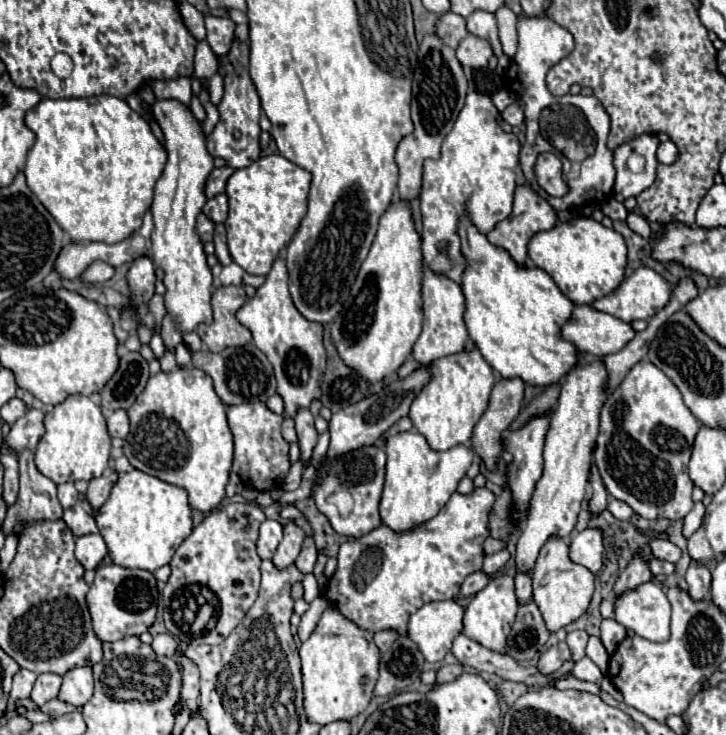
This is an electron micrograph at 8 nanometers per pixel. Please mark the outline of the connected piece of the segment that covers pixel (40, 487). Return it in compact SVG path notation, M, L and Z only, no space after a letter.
M22 449L18 453L20 465L20 495L18 501L8 507L6 519L2 523L4 533L20 533L24 521L34 519L60 519L62 507L56 497L54 481L44 477L34 463L34 453Z

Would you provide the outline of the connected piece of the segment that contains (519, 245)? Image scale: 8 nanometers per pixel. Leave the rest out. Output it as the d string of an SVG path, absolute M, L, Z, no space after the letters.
M520 185L516 189L516 195L514 195L514 211L512 211L512 215L508 219L504 219L502 223L498 223L498 227L494 231L488 233L488 241L492 245L500 247L500 249L506 249L510 253L510 257L516 261L516 265L526 267L526 263L528 263L528 241L536 233L552 229L556 223L558 223L556 211L548 205L548 201L538 197L530 187Z

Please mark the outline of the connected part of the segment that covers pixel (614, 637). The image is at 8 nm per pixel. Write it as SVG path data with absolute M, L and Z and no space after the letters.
M604 619L602 621L602 635L600 635L600 641L602 641L602 645L606 647L606 651L608 651L608 655L612 655L614 651L616 651L616 647L618 647L618 643L626 637L626 629L620 625L620 623L616 623L616 621L612 621L612 619Z

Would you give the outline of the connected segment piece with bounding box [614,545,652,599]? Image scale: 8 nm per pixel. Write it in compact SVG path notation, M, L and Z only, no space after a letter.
M644 545L644 555L634 555L634 557L632 557L630 565L622 571L622 575L618 577L618 581L616 581L616 585L614 585L614 599L620 597L620 595L624 595L626 591L634 591L634 589L638 589L640 585L644 585L644 583L650 581L652 573L650 573L650 569L646 567L646 559L648 559L650 555L652 555L652 553L650 553L650 547Z

